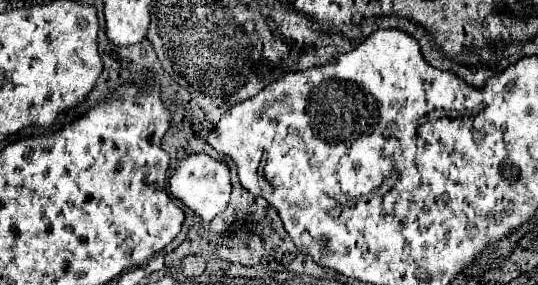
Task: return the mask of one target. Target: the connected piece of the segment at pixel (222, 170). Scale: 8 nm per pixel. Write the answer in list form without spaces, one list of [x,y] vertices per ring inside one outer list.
[[[196,153],[178,163],[174,175],[170,177],[170,193],[188,205],[194,213],[202,217],[202,221],[212,221],[218,213],[222,213],[230,203],[232,181],[230,171],[224,161],[216,161],[206,153]]]

